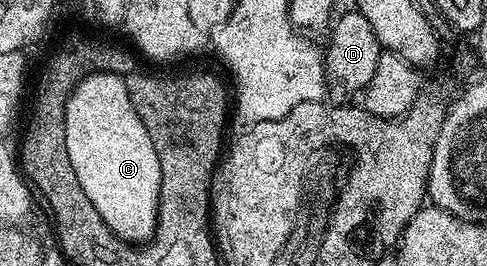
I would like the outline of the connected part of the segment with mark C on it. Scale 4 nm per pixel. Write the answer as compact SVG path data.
M111 72L92 73L84 77L83 80L70 90L68 95L68 104L63 105L62 121L66 128L66 152L70 152L70 164L74 164L74 176L78 176L78 181L82 184L82 192L86 192L87 198L90 199L90 204L94 204L98 208L98 213L105 220L106 224L111 228L119 238L125 242L133 244L144 244L151 239L156 230L156 217L158 216L159 208L159 188L160 188L160 172L158 164L158 152L154 152L154 144L150 140L150 132L146 132L146 128L142 124L142 120L138 120L138 112L136 105L130 100L128 95L128 83L122 77L119 78Z

